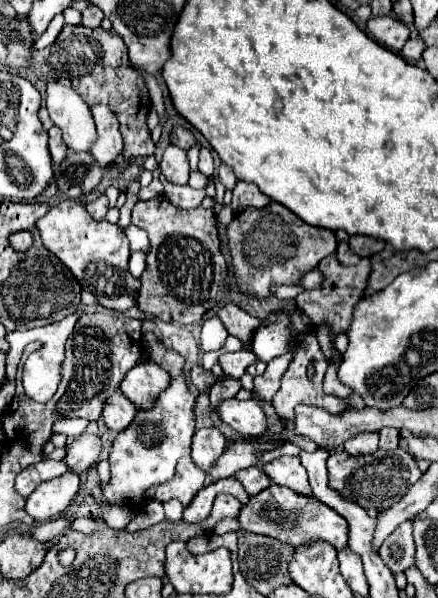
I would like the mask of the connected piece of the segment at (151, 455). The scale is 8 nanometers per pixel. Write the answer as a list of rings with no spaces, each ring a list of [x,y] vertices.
[[[147,332],[143,340],[151,360],[155,360],[163,370],[169,372],[171,382],[157,396],[151,408],[147,410],[139,408],[135,420],[115,436],[109,452],[111,482],[101,484],[103,500],[111,504],[131,504],[137,510],[145,508],[143,492],[149,486],[171,480],[171,476],[175,474],[177,460],[181,456],[191,454],[191,436],[195,432],[195,396],[187,388],[187,380],[183,372],[185,366],[183,356],[175,350],[165,348],[165,344],[153,332]]]

